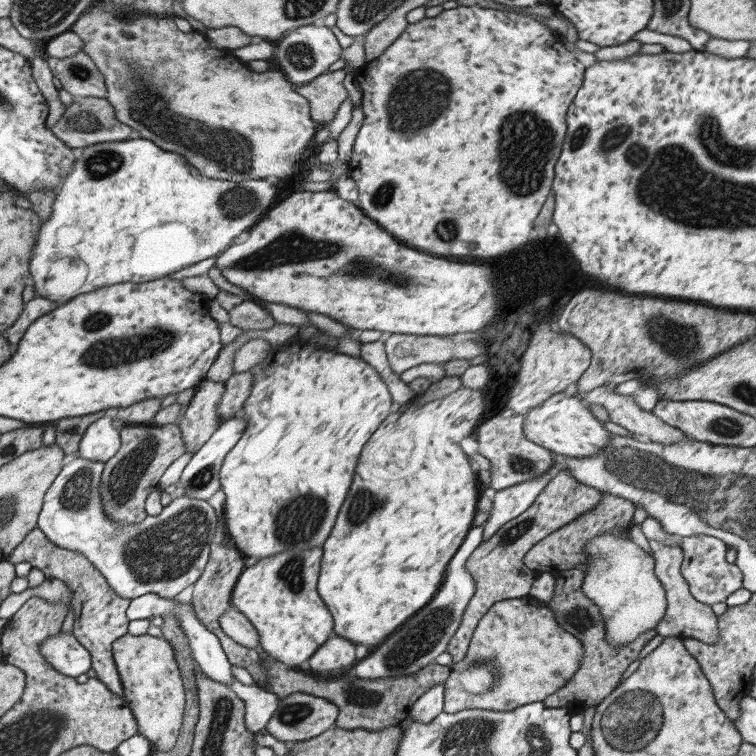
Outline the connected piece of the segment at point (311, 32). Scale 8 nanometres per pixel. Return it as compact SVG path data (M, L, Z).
M315 25L299 26L283 35L274 43L273 56L282 68L286 79L294 85L308 84L316 76L327 72L328 68L341 58L344 48L340 47L331 28Z

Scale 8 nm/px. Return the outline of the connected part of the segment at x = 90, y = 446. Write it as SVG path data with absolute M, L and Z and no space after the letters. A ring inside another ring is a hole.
M104 415L84 431L79 442L78 456L94 462L108 462L122 444L120 431L112 424L112 417Z

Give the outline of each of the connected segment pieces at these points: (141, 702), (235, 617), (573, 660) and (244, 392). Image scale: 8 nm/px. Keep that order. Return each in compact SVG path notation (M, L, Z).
M126 633L113 643L113 659L121 683L123 698L138 722L138 734L150 741L154 751L166 753L176 745L183 724L186 691L172 645L165 638Z
M234 606L226 609L219 618L222 632L234 642L259 650L259 634L254 625Z
M528 594L520 598L506 599L494 603L490 607L490 610L486 611L486 614L479 620L477 627L473 630L473 637L471 638L466 656L451 666L451 673L444 684L443 712L456 714L456 712L474 708L492 710L492 712L510 712L510 709L519 708L520 706L524 706L524 704L531 704L532 702L538 701L543 702L546 696L554 694L563 684L566 684L566 682L570 680L570 677L578 670L582 657L582 643L573 634L566 632L566 630L557 624L552 609L543 601L539 601L537 598Z
M247 371L238 374L234 373L225 382L225 391L222 395L222 400L219 406L217 406L219 417L222 418L221 422L234 417L243 410L243 404L250 396L254 379L254 376L248 374Z

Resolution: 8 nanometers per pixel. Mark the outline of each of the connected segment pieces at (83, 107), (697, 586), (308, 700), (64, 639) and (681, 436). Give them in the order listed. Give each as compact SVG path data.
M92 96L74 98L74 102L67 106L62 118L51 129L71 149L86 148L87 146L105 143L106 141L128 140L137 135L133 128L116 118L115 110L108 102L108 99Z
M693 534L684 537L680 547L683 550L681 573L696 600L712 606L718 602L725 602L730 594L743 587L743 576L738 563L726 562L729 546L722 539L707 534Z
M294 693L279 700L276 712L270 718L266 729L276 740L289 745L320 736L320 734L335 726L338 716L338 707L331 704L328 699L306 693Z
M60 631L41 642L40 654L58 671L76 678L91 668L91 654L73 634Z
M614 383L603 384L580 396L586 405L604 406L614 424L650 442L674 444L688 438L679 428L666 424L652 412L640 408L632 395L618 394Z

